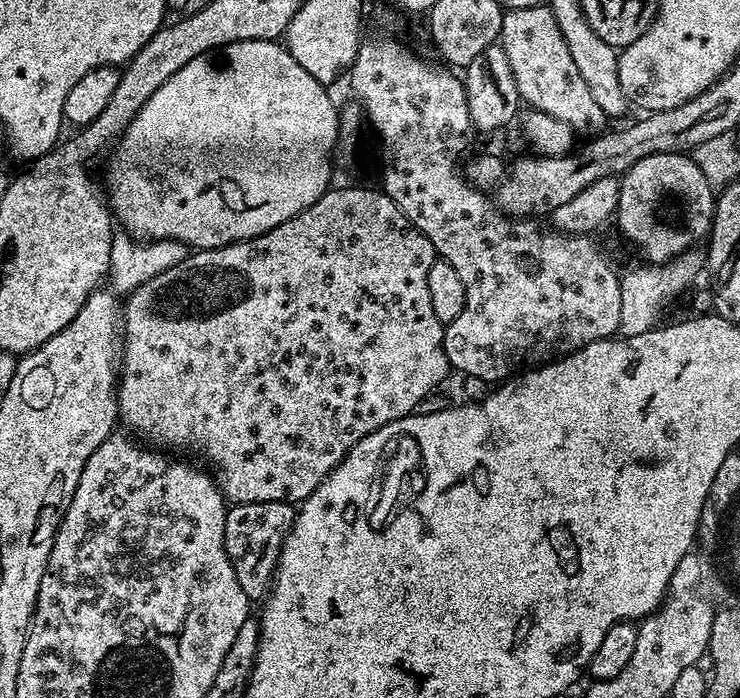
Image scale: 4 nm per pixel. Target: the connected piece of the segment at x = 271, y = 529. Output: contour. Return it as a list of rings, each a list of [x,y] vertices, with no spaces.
[[[250,502],[229,507],[224,545],[234,565],[234,574],[238,574],[238,586],[242,586],[242,594],[246,594],[249,601],[260,602],[267,597],[268,589],[272,587],[272,577],[276,575],[280,547],[292,529],[296,514],[297,509],[286,502]]]

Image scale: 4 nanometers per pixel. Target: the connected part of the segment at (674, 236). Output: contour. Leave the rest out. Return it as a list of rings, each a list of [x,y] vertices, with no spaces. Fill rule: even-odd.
[[[656,152],[625,172],[620,180],[618,221],[624,236],[645,256],[649,265],[667,264],[675,256],[695,249],[712,230],[714,189],[706,174],[692,160],[691,155],[678,152]]]

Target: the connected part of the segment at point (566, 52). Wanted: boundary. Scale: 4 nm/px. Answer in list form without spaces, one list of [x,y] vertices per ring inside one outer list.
[[[543,3],[529,8],[509,8],[504,13],[502,30],[498,44],[504,48],[517,83],[519,99],[533,109],[552,115],[556,119],[568,122],[575,130],[581,130],[592,124],[596,116],[601,115],[598,102],[594,102],[594,94],[590,94],[586,82],[582,82],[582,74],[578,74],[578,66],[574,66],[574,58],[570,58],[570,49],[566,46],[566,38],[562,38],[562,30],[558,30],[558,22],[554,22],[554,14]]]

